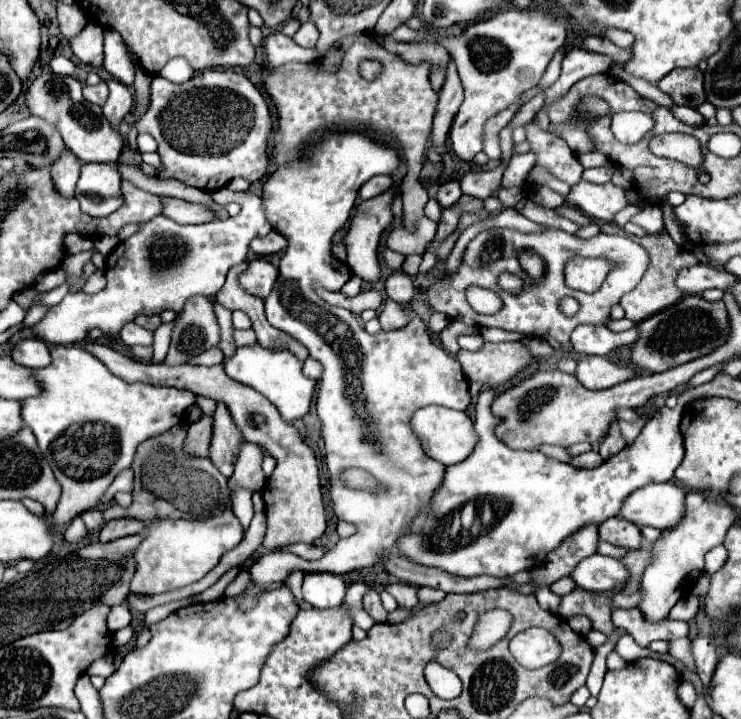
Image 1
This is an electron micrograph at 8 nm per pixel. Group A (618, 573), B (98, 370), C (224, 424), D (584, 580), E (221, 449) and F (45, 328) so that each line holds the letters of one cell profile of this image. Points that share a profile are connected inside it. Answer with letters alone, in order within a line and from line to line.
A D
B
C E
F

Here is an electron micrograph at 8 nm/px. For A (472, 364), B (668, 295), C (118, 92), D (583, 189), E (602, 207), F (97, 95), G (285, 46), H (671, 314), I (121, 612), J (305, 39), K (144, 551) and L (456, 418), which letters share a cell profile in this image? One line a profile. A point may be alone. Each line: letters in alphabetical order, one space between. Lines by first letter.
A
B
C
D E
F
G
H
I
J
K
L

